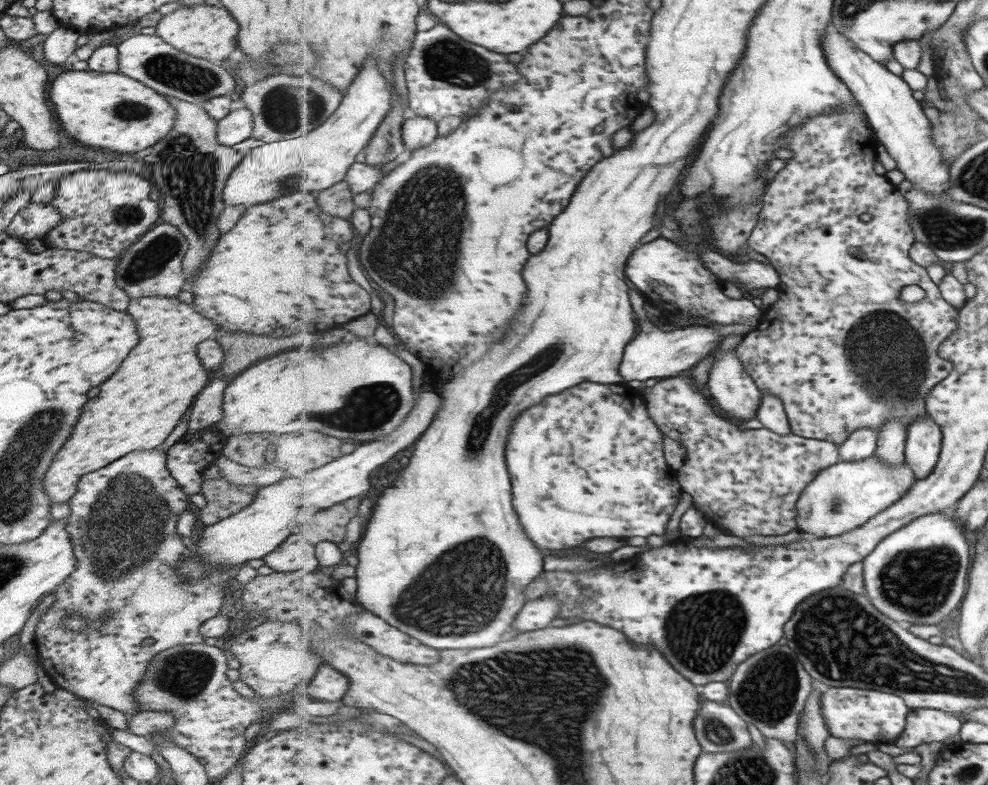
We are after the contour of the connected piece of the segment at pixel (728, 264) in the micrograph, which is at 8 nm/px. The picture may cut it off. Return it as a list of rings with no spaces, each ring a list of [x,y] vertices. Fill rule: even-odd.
[[[702,249],[701,261],[705,268],[715,272],[721,280],[737,279],[748,289],[777,288],[782,284],[782,278],[777,269],[769,262],[763,263],[749,260],[733,263],[713,250]]]

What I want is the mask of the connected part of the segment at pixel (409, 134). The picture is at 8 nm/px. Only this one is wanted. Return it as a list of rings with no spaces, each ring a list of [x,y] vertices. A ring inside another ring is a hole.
[[[408,115],[402,130],[402,139],[412,152],[429,146],[438,134],[438,122],[426,116]]]

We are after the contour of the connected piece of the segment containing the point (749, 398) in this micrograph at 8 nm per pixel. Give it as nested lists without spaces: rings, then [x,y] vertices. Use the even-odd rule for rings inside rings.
[[[735,349],[722,352],[710,370],[708,390],[729,418],[753,420],[762,403],[762,389],[740,360]]]

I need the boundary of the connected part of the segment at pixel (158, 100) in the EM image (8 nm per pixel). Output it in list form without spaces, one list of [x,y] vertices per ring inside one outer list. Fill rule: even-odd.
[[[63,72],[51,82],[47,96],[61,128],[71,138],[87,146],[107,148],[121,154],[153,146],[169,132],[177,118],[175,109],[164,95],[119,72]]]

